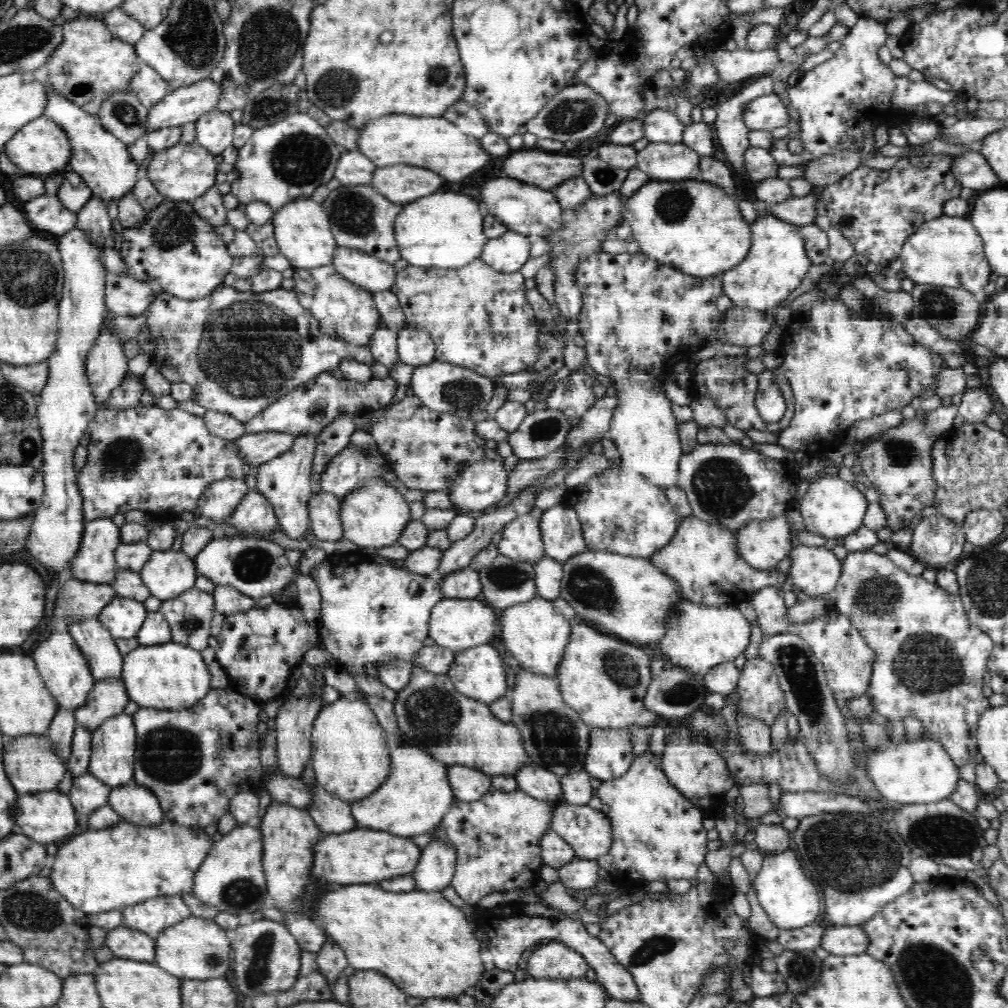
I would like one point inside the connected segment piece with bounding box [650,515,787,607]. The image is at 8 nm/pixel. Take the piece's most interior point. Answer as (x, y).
(704, 559)

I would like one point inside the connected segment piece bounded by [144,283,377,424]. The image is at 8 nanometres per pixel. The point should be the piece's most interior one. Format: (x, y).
(241, 351)

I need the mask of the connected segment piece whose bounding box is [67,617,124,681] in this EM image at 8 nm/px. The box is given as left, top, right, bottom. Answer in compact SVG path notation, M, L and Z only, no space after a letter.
M87 617L81 621L70 621L67 628L89 661L90 671L96 681L121 677L124 657L114 642L115 638L100 619Z

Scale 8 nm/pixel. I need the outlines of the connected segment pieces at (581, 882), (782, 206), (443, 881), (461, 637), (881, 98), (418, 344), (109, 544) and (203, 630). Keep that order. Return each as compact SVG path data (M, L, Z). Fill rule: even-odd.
M576 858L562 869L556 869L562 884L567 889L596 889L599 882L599 864L596 860Z
M811 192L802 198L791 197L780 203L757 200L754 202L754 207L758 215L769 214L796 226L806 226L815 222L817 201L821 196L822 193L818 195L818 193Z
M430 841L421 851L421 859L411 878L420 891L442 892L452 884L456 851L442 841Z
M442 598L441 602L430 612L430 638L435 643L453 651L465 651L482 644L490 644L496 634L500 634L494 607L486 606L479 598L458 599Z
M862 16L858 18L857 23L850 28L842 40L844 44L835 53L834 58L818 64L812 70L806 71L794 86L787 86L787 93L791 105L800 113L800 130L798 132L789 132L784 138L776 139L772 146L768 149L776 163L780 166L790 166L793 164L805 164L829 155L835 152L850 150L862 152L864 146L864 137L862 130L866 122L878 122L876 126L894 122L902 126L902 122L910 121L912 118L927 115L924 113L915 113L912 111L913 106L923 106L927 102L938 102L942 105L956 100L956 91L940 90L928 80L920 80L920 82L912 82L907 76L896 76L892 73L889 66L884 65L880 61L878 50L886 42L885 25L878 20L864 19ZM790 139L800 140L802 142L802 152L795 154L790 151L788 144Z
M404 328L397 333L398 358L412 366L424 366L436 358L435 342L426 331Z
M111 518L85 522L81 550L66 578L87 583L112 584L117 576L114 552L121 543L121 528Z
M196 587L170 600L162 600L159 610L171 630L171 641L201 651L210 640L210 624L214 616L214 597Z

